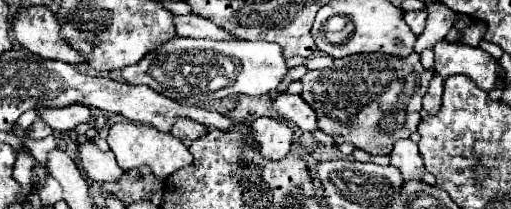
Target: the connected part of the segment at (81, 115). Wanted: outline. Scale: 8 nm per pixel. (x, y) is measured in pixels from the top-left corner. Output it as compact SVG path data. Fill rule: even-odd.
M72 103L72 105L66 105L62 109L44 107L44 109L38 109L38 115L54 131L70 131L78 123L86 123L92 117L90 109L86 105L80 105L80 103Z

